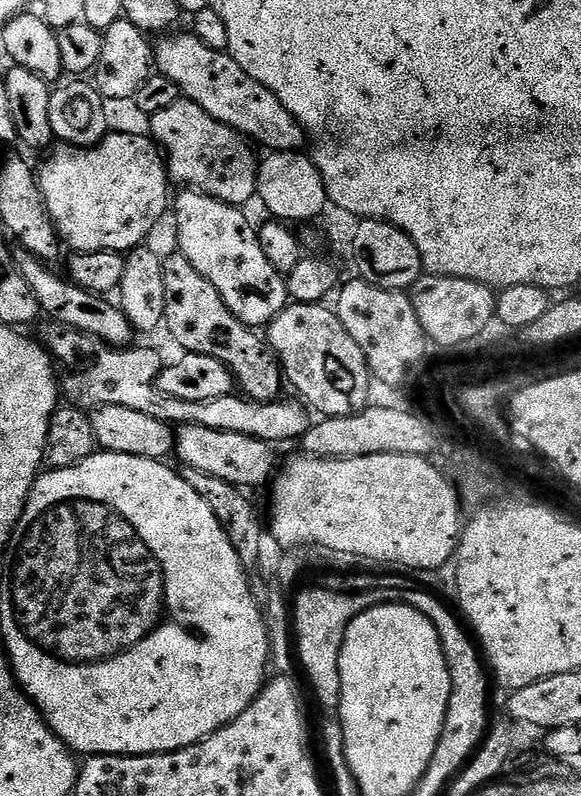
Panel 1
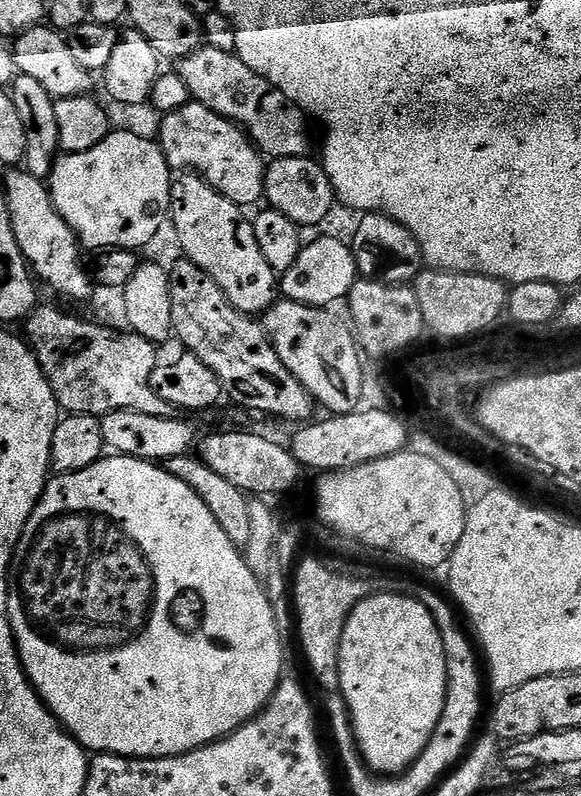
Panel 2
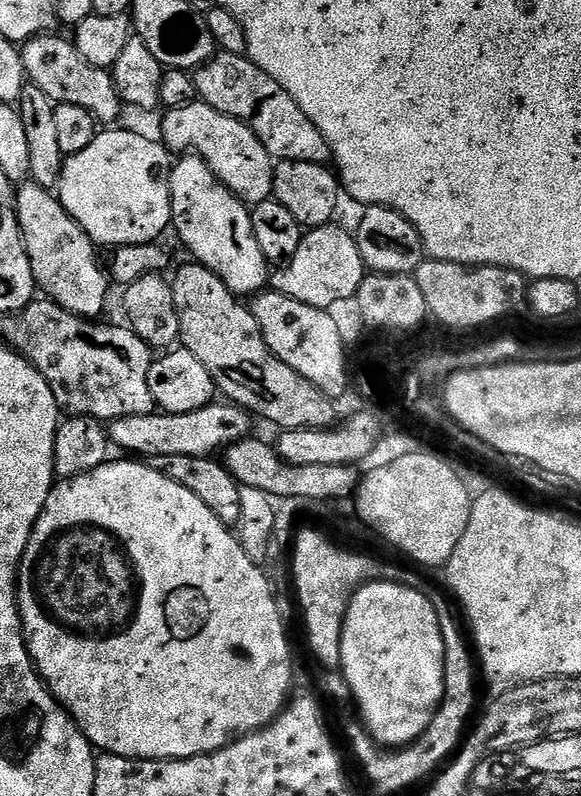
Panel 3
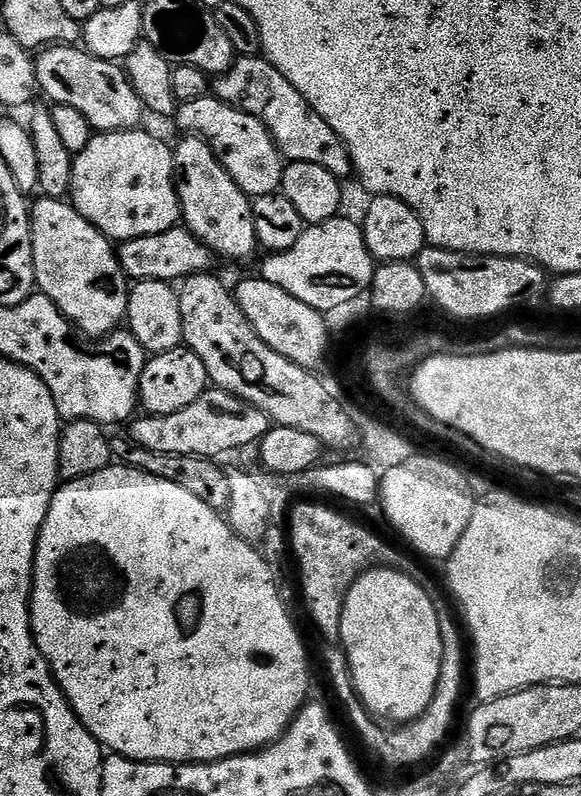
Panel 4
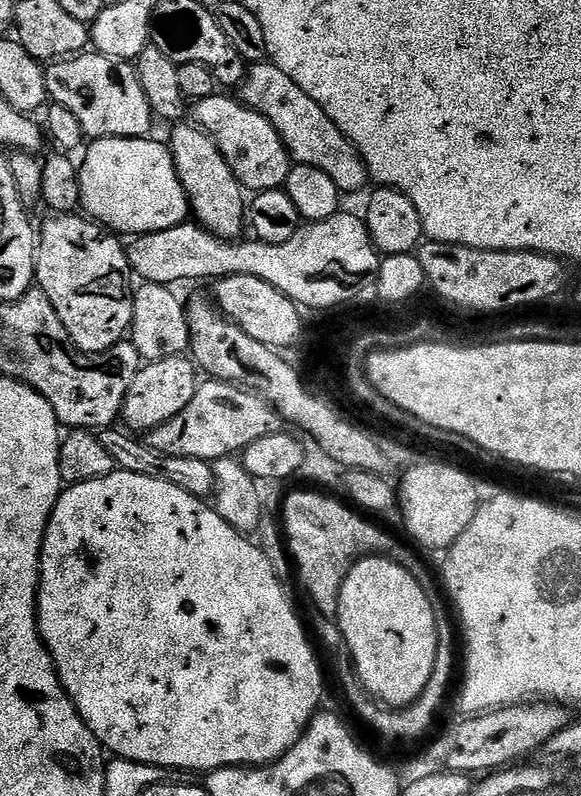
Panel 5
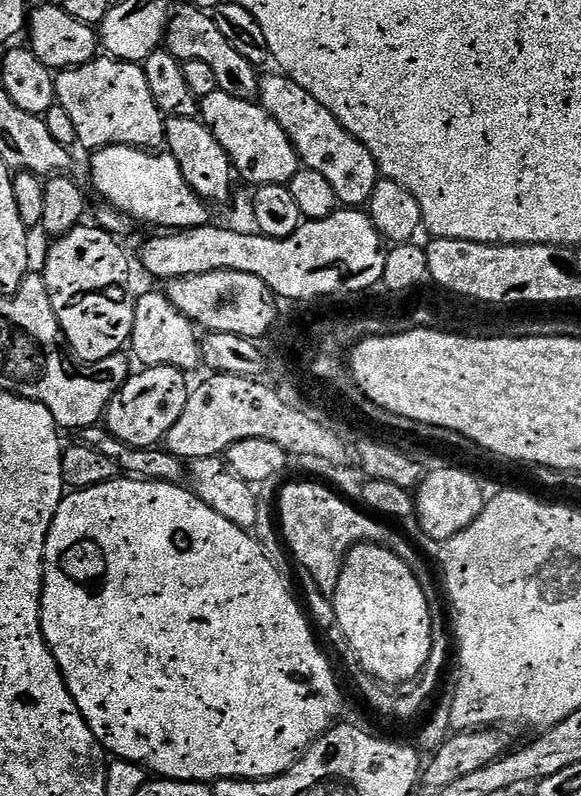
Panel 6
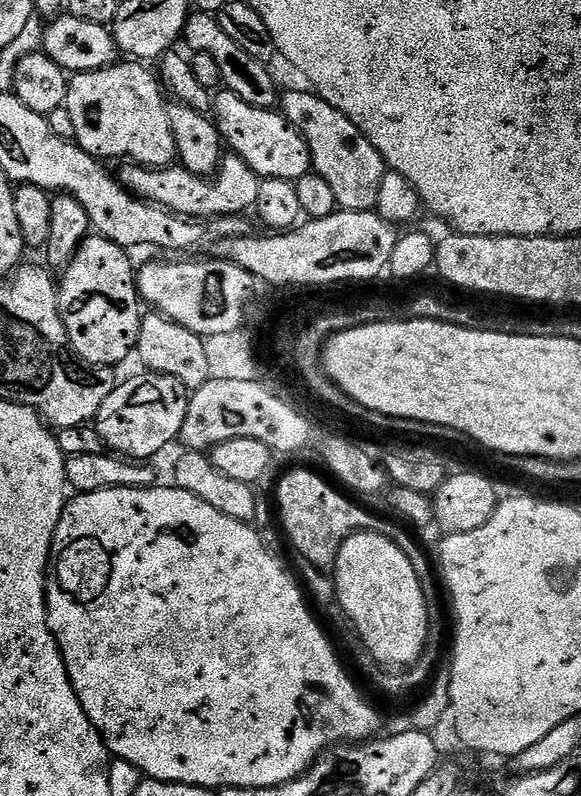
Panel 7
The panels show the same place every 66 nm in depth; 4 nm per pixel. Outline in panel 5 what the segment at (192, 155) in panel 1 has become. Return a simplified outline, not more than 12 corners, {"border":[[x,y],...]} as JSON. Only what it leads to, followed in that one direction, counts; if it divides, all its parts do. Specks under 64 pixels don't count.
{"border":[[215,94],[190,108],[252,194],[283,189],[294,161],[262,114]]}

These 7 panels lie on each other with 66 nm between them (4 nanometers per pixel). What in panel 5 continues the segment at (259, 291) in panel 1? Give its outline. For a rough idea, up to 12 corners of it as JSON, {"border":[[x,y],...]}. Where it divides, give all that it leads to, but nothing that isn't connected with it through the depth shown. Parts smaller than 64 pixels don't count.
{"border":[[192,122],[168,147],[195,223],[243,237],[246,192]]}

